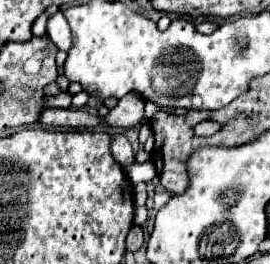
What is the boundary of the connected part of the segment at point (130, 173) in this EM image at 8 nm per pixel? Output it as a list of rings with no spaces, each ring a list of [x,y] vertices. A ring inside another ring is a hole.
[[[151,161],[145,163],[133,163],[129,167],[125,167],[127,177],[131,179],[131,183],[141,183],[141,181],[151,181],[157,173],[155,173],[155,165]]]

